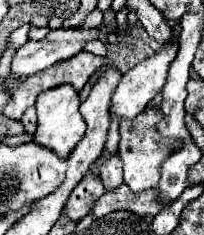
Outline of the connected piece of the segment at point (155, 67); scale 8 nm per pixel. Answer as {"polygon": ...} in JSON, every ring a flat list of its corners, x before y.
{"polygon":[[173,42,173,46,163,46,159,52,155,52,153,58,139,62,135,68,123,74,113,92,109,114,119,116,121,120,131,120,141,114,147,104,163,90,169,62,173,62,175,54,177,44]]}

